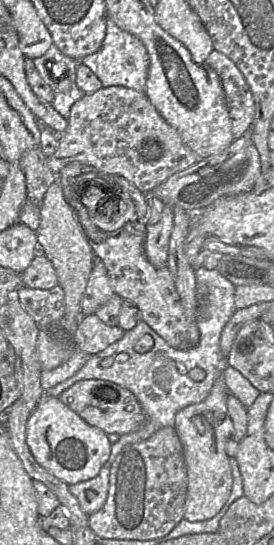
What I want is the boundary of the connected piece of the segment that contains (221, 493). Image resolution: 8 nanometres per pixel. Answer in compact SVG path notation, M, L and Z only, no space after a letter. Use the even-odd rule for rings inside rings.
M222 377L200 403L189 405L175 416L174 429L181 441L187 470L188 489L183 519L206 521L214 517L227 502L232 489L232 474L226 444L233 437L233 423L228 413L229 391Z

